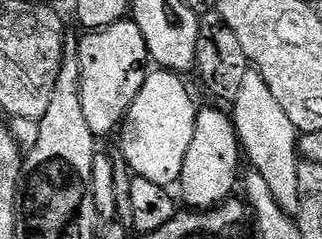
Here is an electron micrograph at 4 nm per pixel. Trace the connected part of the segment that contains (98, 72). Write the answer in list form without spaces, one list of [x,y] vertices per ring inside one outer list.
[[[130,19],[118,21],[104,29],[84,32],[79,37],[79,62],[81,63],[81,107],[85,107],[85,120],[89,123],[89,131],[93,131],[96,138],[103,139],[106,133],[114,134],[122,126],[129,107],[133,107],[133,99],[137,99],[145,83],[149,72],[145,35],[141,35],[141,27],[137,27],[137,23]]]

